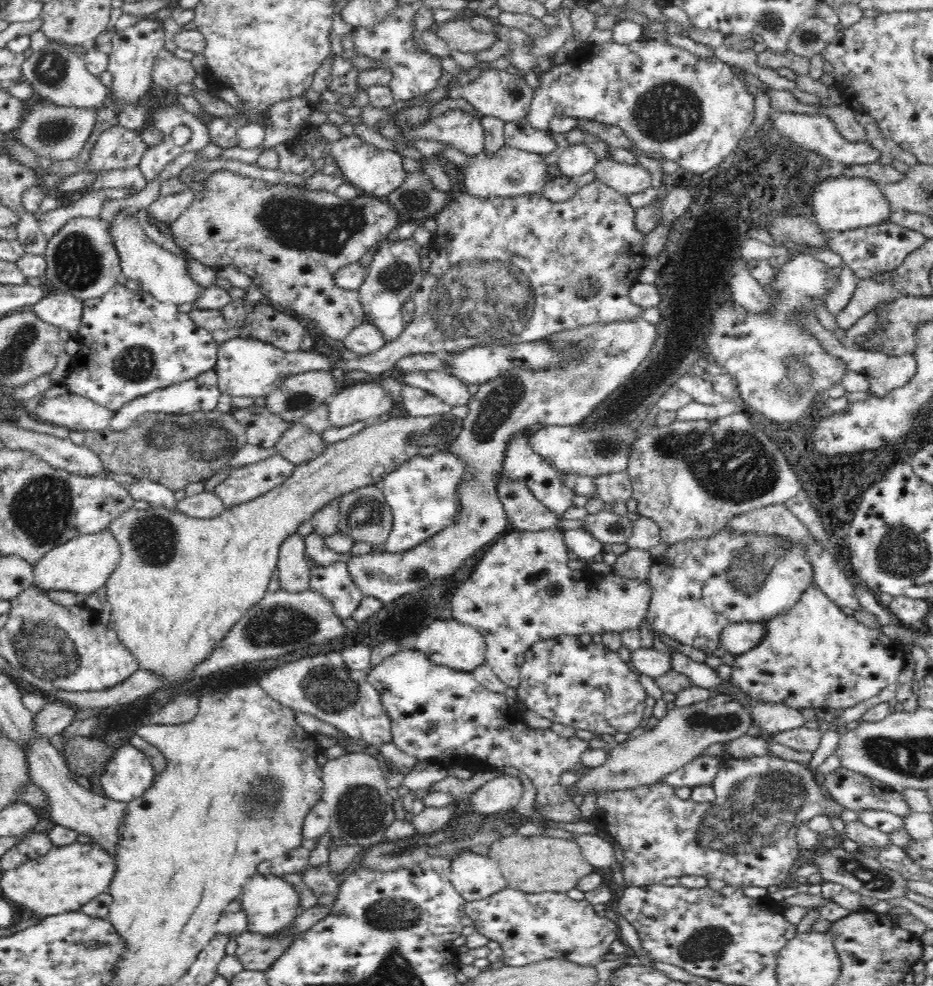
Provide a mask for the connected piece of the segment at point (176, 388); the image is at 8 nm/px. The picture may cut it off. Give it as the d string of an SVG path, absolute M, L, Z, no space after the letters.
M215 370L204 372L202 376L195 379L184 381L183 383L173 384L160 390L155 390L150 394L135 398L128 404L125 404L120 410L115 411L115 415L109 422L109 428L113 431L123 431L136 422L144 413L158 412L169 415L192 414L195 412L210 412L218 406L221 390Z

